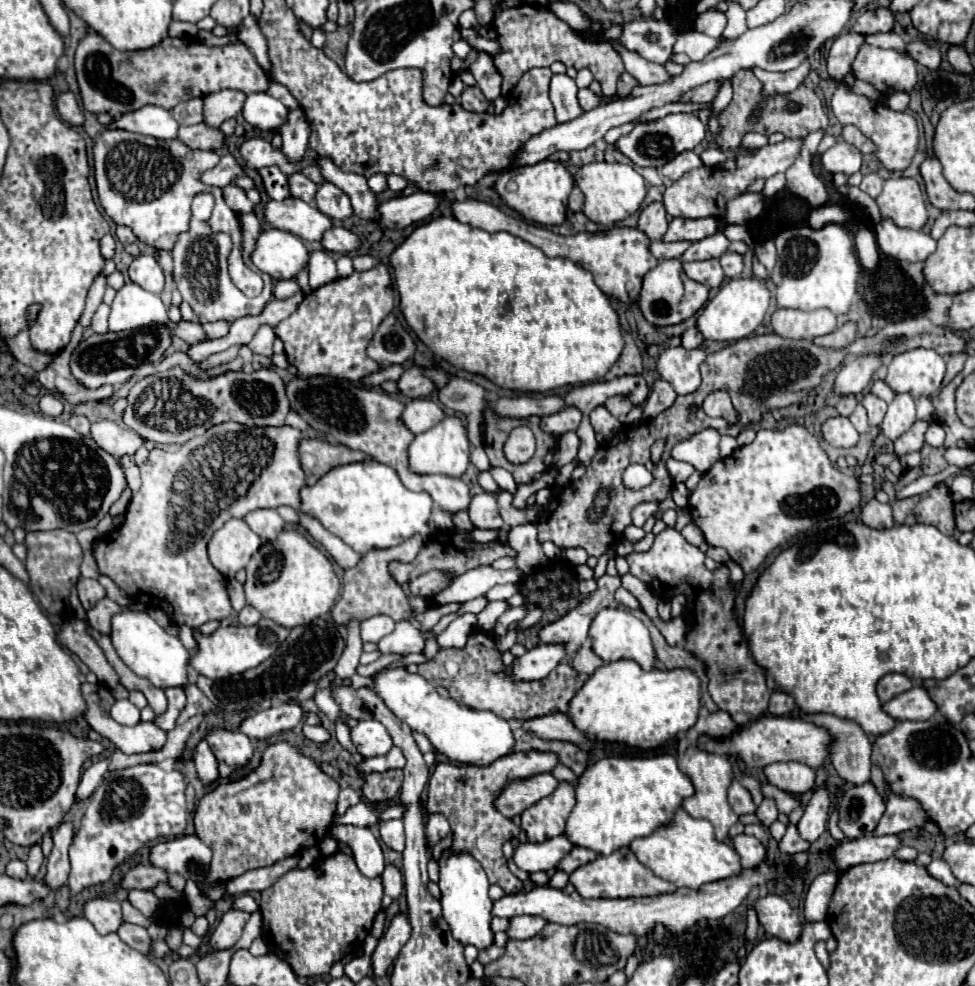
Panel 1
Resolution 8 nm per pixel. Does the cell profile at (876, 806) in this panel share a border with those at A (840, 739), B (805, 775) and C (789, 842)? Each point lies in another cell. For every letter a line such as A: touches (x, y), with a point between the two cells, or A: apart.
A: touches (859, 785)
B: apart
C: apart

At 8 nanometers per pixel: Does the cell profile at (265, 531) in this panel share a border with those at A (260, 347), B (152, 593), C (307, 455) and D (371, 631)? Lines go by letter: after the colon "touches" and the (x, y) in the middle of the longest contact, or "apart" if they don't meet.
A: apart
B: touches (258, 509)
C: apart
D: apart

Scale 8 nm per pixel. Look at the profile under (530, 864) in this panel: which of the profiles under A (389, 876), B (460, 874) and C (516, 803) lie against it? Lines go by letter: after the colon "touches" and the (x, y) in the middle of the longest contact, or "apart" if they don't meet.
A: apart
B: apart
C: apart

